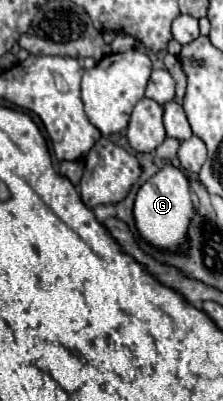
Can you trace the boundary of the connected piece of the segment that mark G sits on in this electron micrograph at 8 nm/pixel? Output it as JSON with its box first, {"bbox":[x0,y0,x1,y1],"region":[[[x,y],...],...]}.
{"bbox":[134,164,194,250],"region":[[[166,164],[158,170],[136,194],[134,202],[134,218],[138,232],[154,246],[164,250],[186,248],[186,228],[190,224],[190,216],[194,216],[194,204],[190,200],[190,188],[184,172],[172,164]]]}

